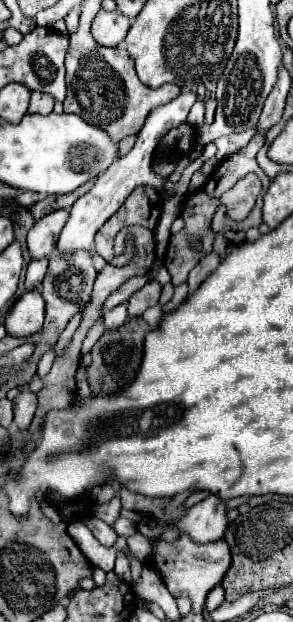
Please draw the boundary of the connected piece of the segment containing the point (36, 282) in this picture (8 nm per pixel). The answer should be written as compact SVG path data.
M32 260L26 268L26 290L40 290L42 288L42 280L46 276L48 270L48 260Z

